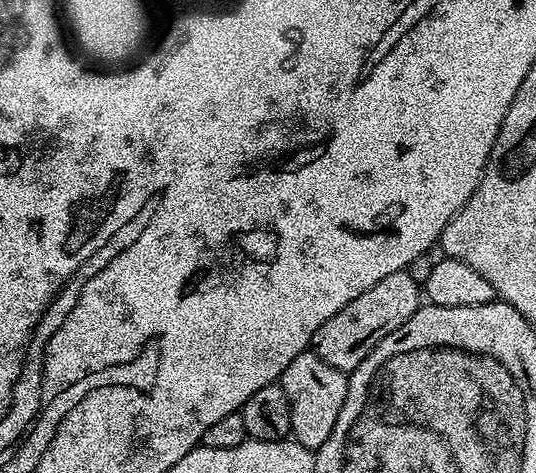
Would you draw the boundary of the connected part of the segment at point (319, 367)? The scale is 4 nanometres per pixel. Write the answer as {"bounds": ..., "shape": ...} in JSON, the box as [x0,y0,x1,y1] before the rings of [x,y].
{"bounds":[278,351,349,451],"shape":[[[305,351],[297,355],[278,382],[286,391],[286,399],[290,403],[291,440],[309,451],[315,451],[326,443],[326,439],[330,439],[330,431],[334,431],[338,411],[342,411],[342,403],[346,399],[348,378],[349,374],[330,367],[330,363],[322,363],[316,353]]]}

